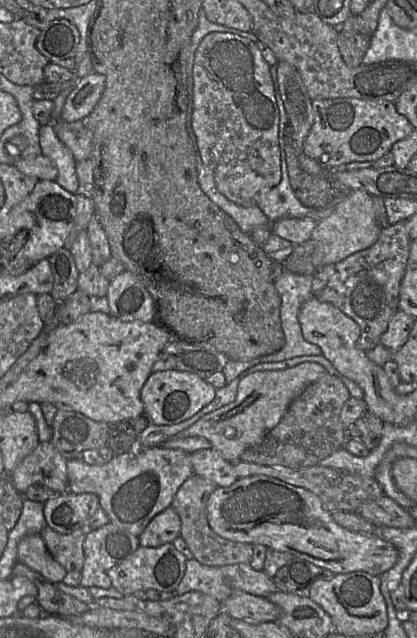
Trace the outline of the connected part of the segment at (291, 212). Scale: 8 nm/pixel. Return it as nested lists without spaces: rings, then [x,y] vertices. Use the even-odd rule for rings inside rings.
[[[284,133],[279,140],[281,155],[281,181],[276,186],[262,192],[257,201],[257,206],[268,217],[270,222],[281,218],[302,218],[310,211],[317,208],[309,208],[296,197],[289,180],[285,153]]]

